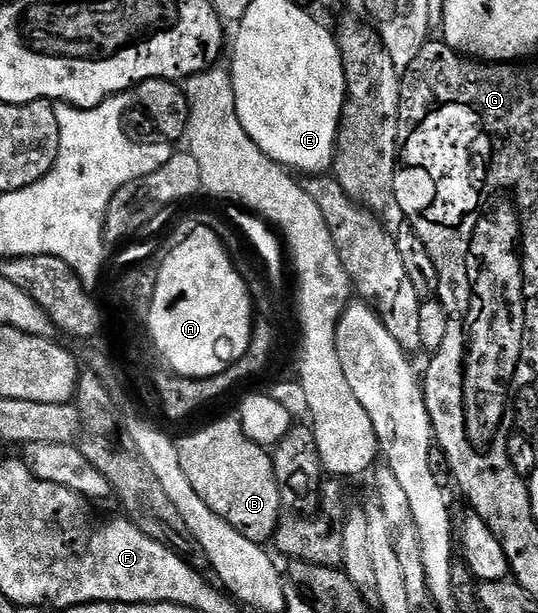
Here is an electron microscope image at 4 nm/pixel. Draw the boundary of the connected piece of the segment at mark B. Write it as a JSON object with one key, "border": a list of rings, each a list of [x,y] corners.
{"border":[[[242,420],[215,421],[178,442],[183,472],[200,497],[216,513],[253,541],[267,543],[277,533],[283,512],[284,486],[276,462],[264,446],[247,436]]]}

